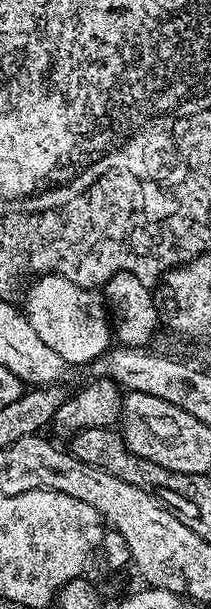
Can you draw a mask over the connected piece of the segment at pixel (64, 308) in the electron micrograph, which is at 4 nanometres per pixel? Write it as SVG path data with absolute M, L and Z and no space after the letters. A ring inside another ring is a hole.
M45 273L34 279L37 280L25 295L23 314L39 333L40 340L55 349L55 353L59 353L69 365L89 365L104 355L111 347L111 319L106 304L100 298L97 300L90 288L75 285L62 275Z

